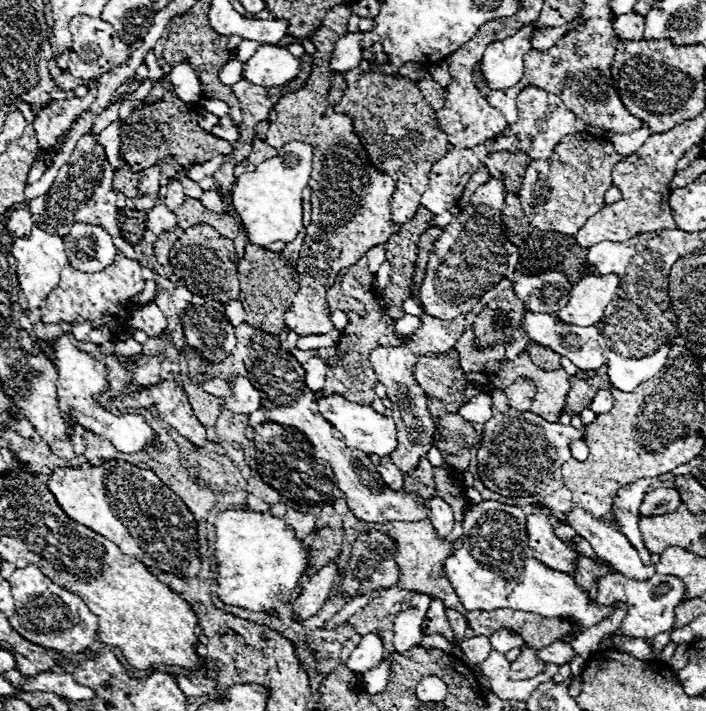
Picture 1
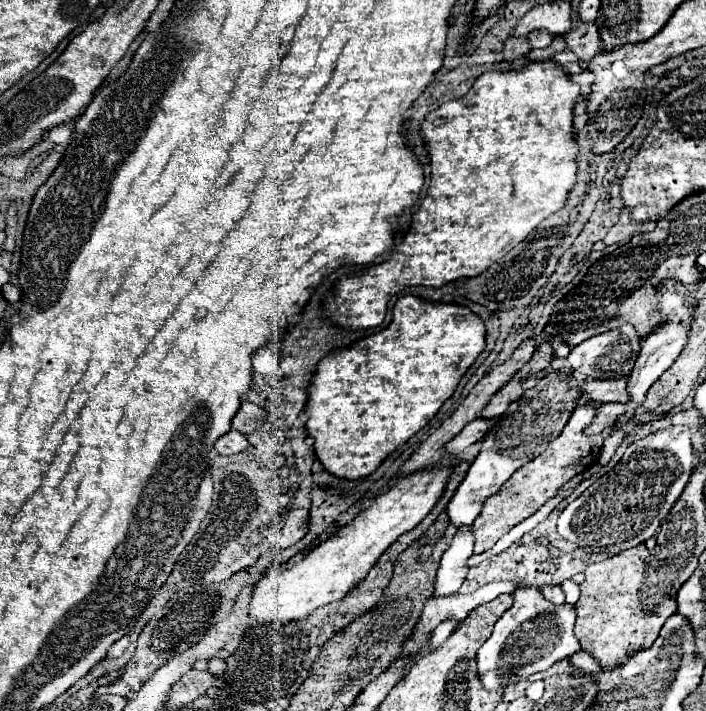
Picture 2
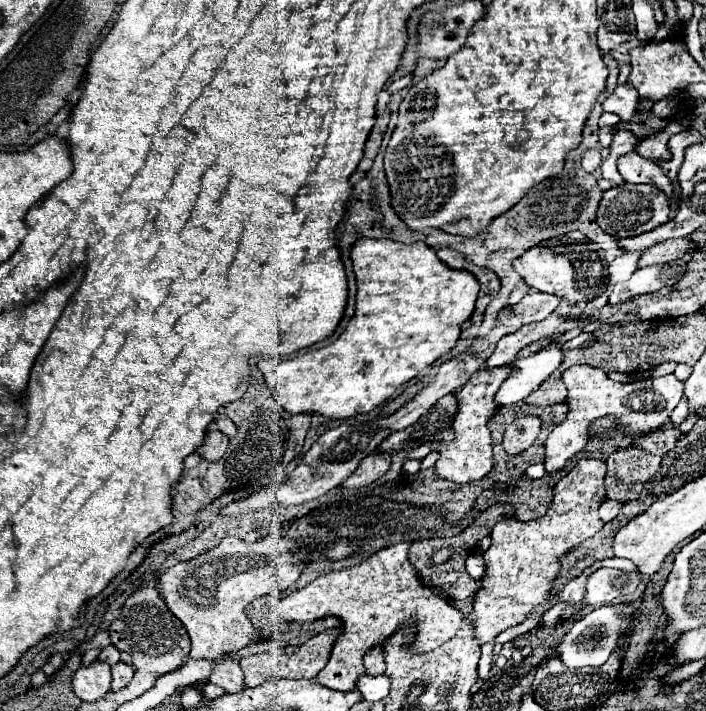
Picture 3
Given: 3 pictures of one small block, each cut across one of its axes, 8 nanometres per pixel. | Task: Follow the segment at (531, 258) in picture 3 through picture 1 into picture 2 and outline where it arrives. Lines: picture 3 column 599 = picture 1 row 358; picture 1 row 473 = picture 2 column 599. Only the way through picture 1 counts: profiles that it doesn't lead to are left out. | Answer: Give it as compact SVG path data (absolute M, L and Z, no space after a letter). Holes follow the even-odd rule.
M626 322L616 330L596 334L594 338L588 338L586 342L572 348L568 362L578 374L584 374L586 378L618 378L632 370L632 364L636 362L636 356L640 352L640 344L642 338L636 336L636 330L630 326L630 322Z

